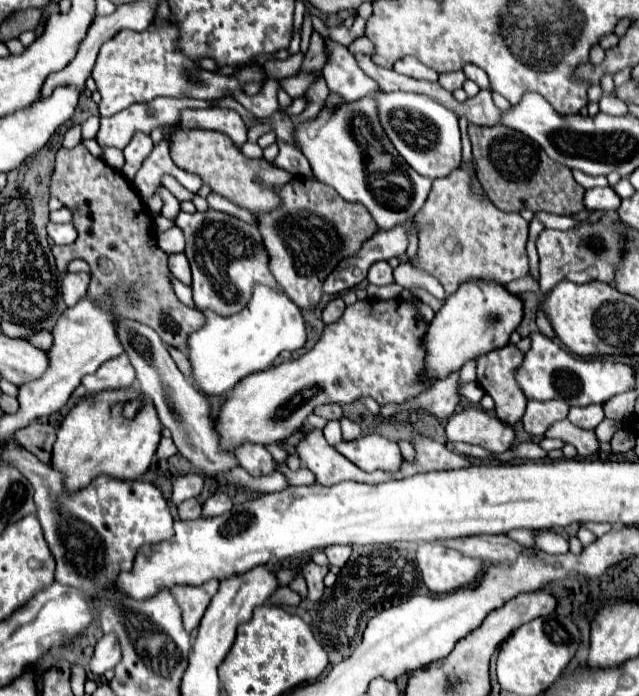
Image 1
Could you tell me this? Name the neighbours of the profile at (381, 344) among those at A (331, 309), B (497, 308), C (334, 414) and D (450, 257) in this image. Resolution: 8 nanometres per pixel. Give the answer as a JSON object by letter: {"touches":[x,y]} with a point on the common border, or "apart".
{"A":{"touches":[338,318]},"B":{"touches":[425,347]},"C":{"touches":[326,404]},"D":"apart"}

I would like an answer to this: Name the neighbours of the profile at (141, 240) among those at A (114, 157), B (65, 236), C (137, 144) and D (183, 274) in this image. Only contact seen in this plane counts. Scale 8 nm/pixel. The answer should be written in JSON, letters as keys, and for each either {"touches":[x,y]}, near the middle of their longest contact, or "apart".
{"A":{"touches":[110,166]},"B":{"touches":[73,241]},"C":{"touches":[124,178]},"D":{"touches":[166,263]}}

